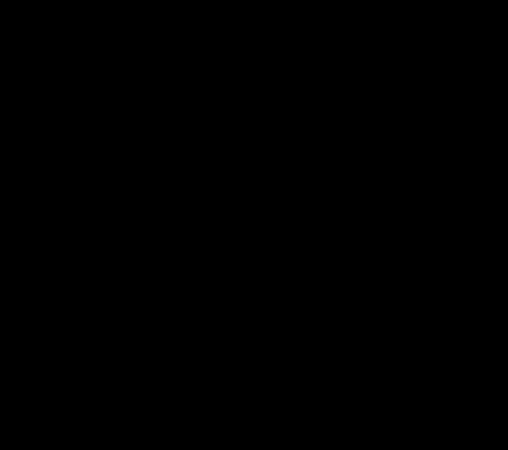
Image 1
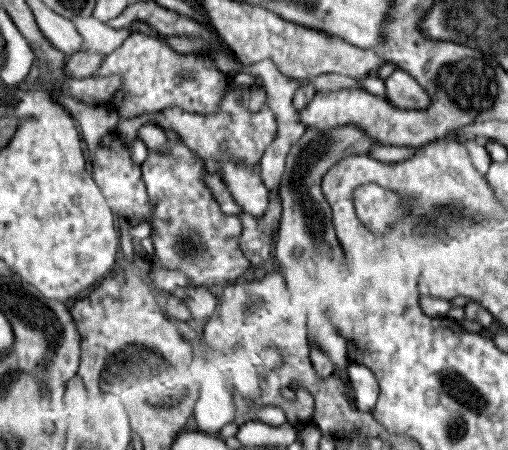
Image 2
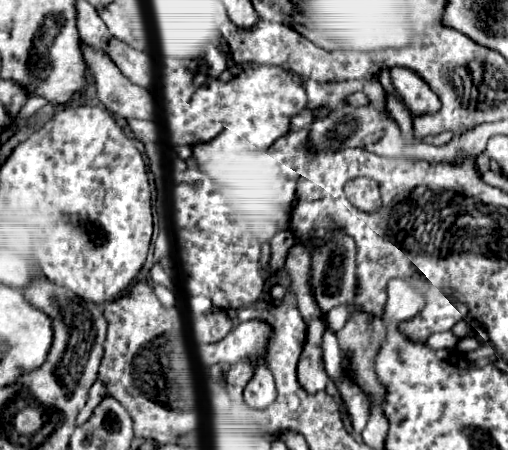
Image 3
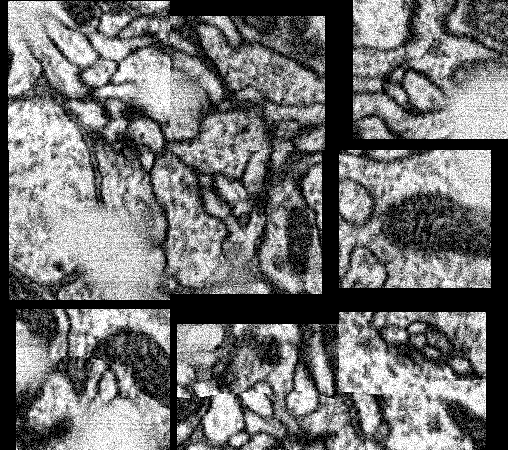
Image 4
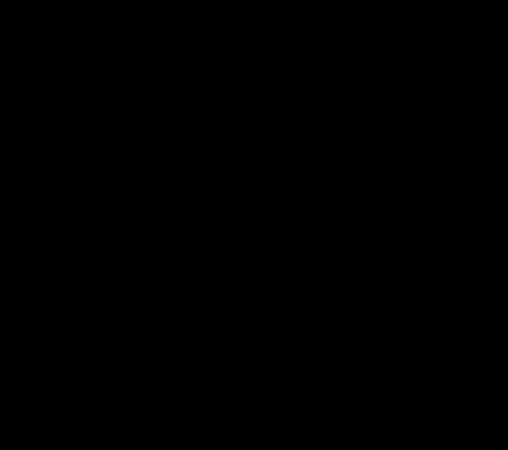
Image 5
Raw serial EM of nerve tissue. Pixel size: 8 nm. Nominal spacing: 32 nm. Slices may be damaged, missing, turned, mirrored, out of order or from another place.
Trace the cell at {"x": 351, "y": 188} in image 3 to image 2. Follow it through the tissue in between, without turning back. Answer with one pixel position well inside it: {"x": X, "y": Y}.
{"x": 380, "y": 208}

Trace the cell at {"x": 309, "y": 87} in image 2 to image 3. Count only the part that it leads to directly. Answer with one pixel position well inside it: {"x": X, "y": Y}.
{"x": 232, "y": 121}

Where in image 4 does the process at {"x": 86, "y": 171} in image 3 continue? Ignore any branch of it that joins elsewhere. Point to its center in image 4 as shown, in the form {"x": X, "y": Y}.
{"x": 31, "y": 174}

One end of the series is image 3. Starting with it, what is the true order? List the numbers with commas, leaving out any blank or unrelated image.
3, 4, 2

